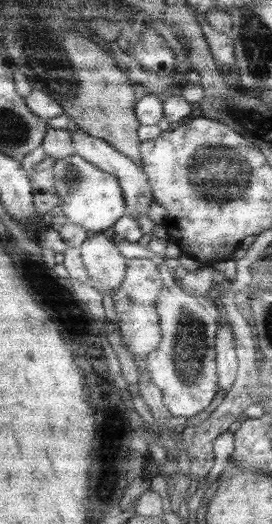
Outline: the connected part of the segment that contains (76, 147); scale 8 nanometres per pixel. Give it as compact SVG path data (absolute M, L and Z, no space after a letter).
M73 125L67 130L72 141L73 153L75 155L81 157L83 161L89 162L93 167L96 167L105 173L110 173L117 179L123 194L126 214L131 215L131 217L133 217L134 213L146 215L148 205L153 201L148 179L142 172L141 167L137 167L137 165L135 165L128 157L121 155L106 141L91 137L89 134L83 133L83 131Z

